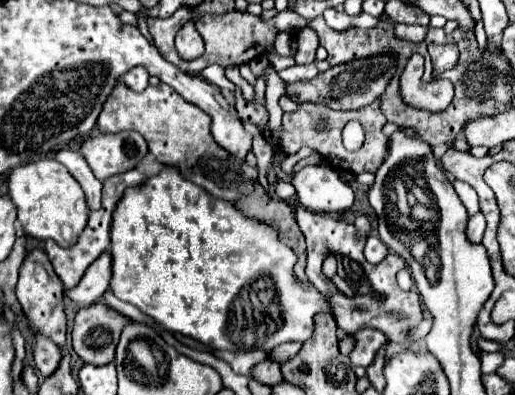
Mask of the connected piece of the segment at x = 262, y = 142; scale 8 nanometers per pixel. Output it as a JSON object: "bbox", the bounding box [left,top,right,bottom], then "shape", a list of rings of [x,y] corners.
{"bbox":[242,122,274,192],"shape":[[[242,122],[244,129],[252,134],[252,151],[257,158],[258,182],[269,192],[269,182],[267,179],[268,166],[274,153],[273,147],[263,138],[262,132],[254,125]]]}

